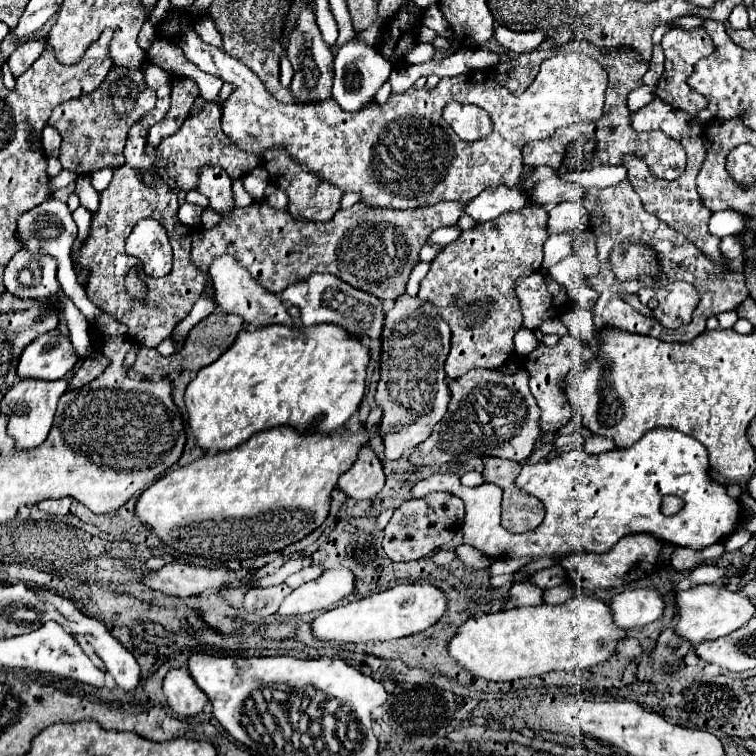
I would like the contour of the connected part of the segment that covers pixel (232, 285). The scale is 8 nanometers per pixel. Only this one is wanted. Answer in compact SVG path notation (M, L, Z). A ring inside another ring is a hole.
M232 255L216 257L208 267L208 275L212 277L212 285L216 289L216 301L218 301L218 307L222 311L244 317L244 321L250 327L260 327L260 325L264 327L264 325L274 325L274 323L294 325L292 317L286 313L278 295L266 291Z

